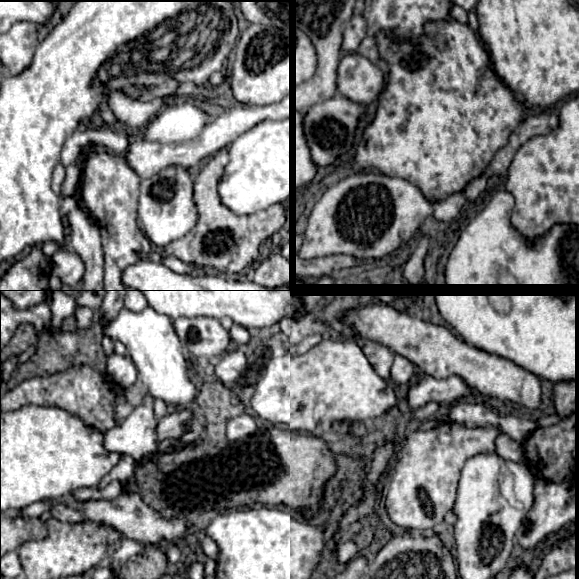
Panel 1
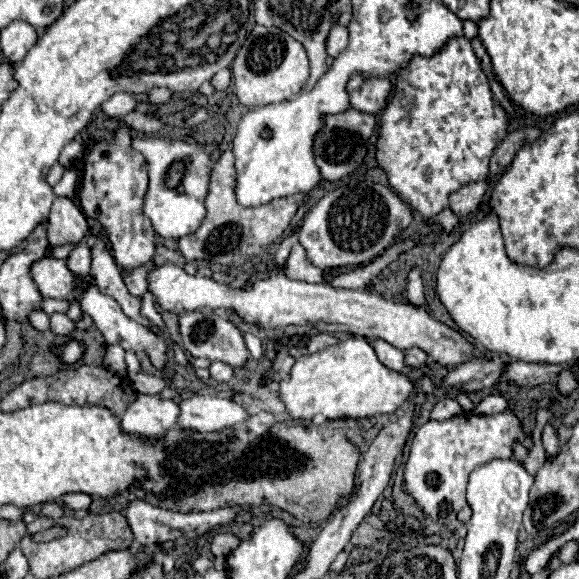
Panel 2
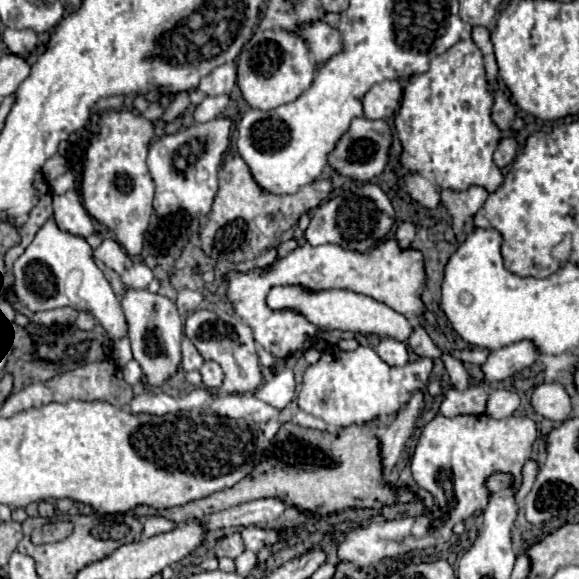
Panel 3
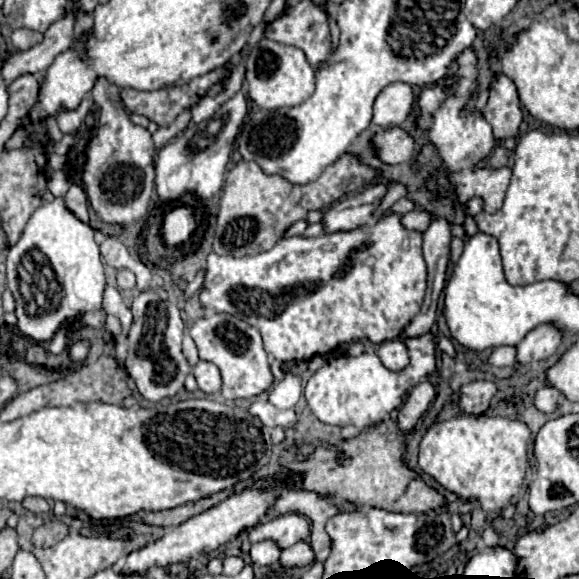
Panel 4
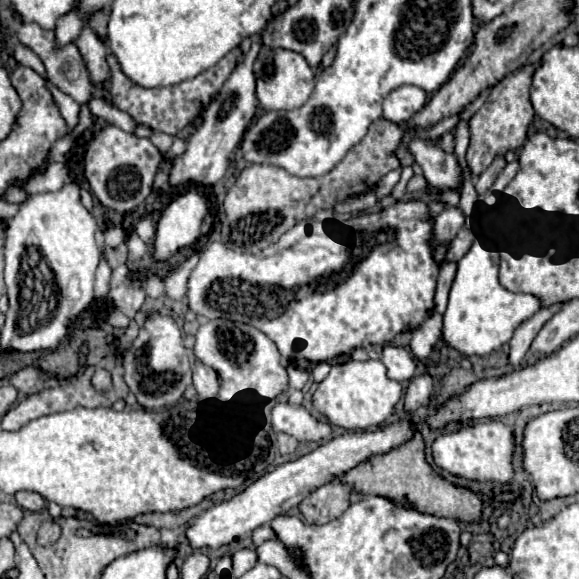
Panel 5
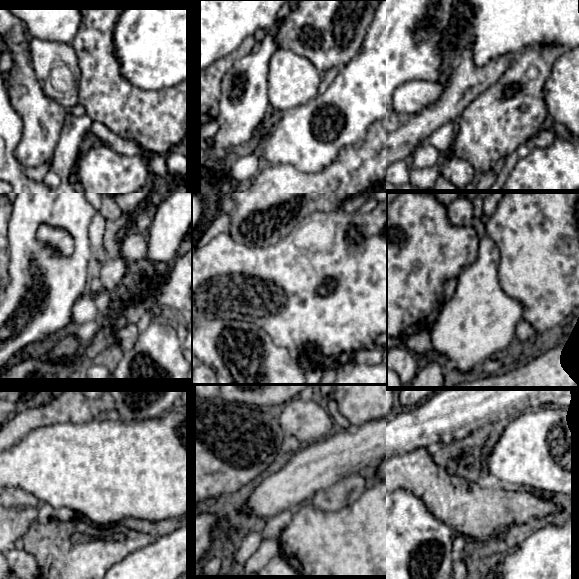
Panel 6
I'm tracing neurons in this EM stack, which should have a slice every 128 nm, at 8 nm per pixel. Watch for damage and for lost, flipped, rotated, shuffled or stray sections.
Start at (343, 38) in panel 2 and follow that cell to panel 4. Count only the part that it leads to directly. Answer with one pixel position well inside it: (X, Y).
(306, 26)

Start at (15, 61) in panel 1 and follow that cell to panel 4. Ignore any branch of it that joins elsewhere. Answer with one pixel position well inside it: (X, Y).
(24, 39)

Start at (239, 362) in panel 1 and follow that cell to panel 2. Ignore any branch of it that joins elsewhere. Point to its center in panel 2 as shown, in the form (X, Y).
(221, 373)

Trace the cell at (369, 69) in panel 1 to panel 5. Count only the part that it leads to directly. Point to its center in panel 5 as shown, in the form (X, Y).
(401, 105)

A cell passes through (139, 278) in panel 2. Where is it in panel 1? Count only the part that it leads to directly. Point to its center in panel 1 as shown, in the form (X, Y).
(135, 301)

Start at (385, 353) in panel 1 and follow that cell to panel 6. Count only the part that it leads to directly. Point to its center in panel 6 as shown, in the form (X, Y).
(398, 359)

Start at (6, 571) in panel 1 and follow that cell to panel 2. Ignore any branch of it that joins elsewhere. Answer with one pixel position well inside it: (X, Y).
(17, 565)

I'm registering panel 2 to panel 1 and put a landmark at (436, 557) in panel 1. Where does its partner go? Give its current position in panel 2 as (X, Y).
(441, 551)

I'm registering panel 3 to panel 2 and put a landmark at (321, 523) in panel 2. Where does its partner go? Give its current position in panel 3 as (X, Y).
(321, 523)

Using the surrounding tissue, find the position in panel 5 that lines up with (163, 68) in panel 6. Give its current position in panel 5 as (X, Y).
(171, 58)

